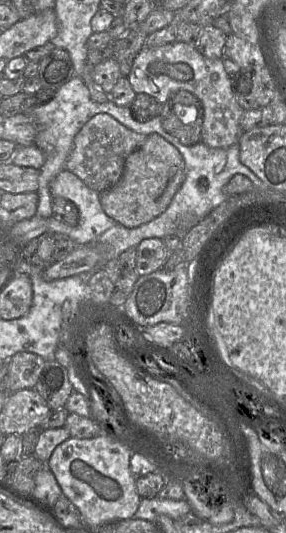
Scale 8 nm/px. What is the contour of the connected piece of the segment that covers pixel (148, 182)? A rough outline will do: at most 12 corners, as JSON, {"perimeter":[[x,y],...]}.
{"perimeter":[[157,133],[99,193],[126,228],[161,215],[185,180],[178,149]]}

